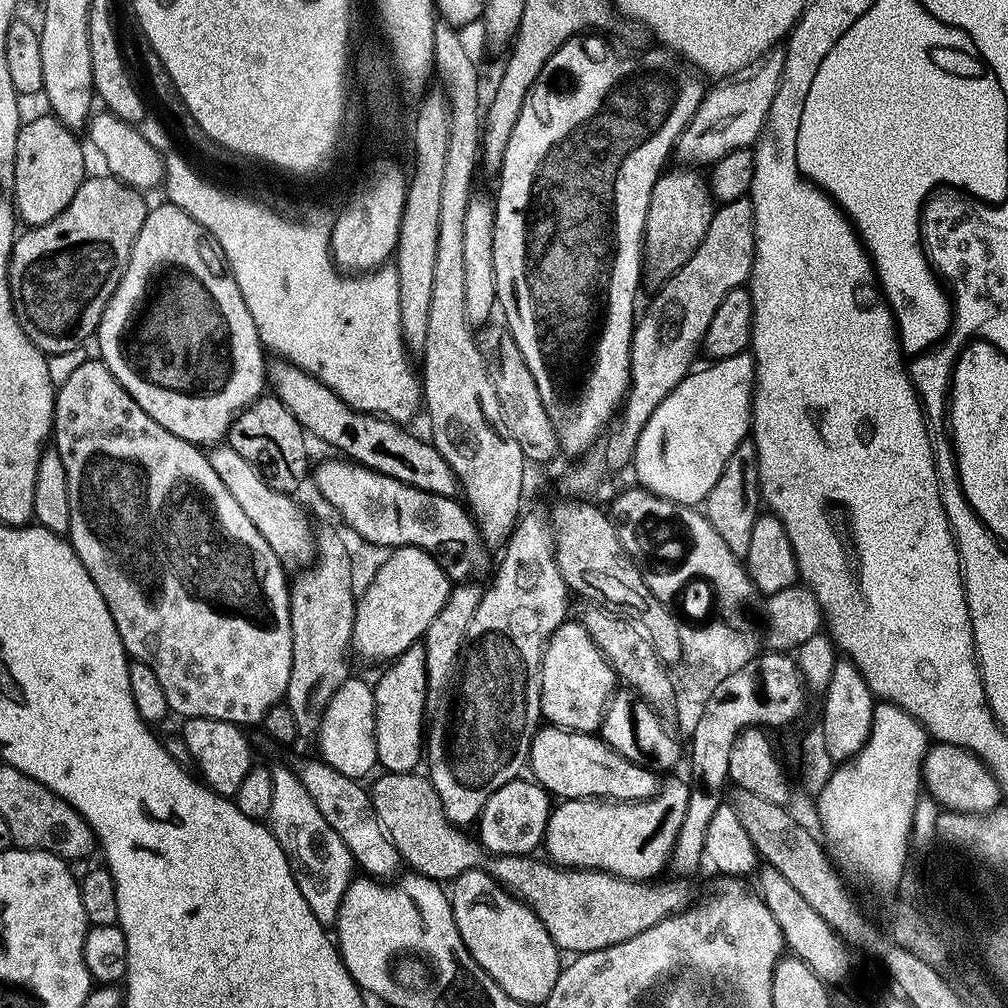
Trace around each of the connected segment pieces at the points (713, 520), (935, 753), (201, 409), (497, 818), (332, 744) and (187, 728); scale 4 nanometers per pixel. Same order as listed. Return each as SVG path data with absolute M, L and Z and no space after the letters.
M746 438L730 454L718 482L714 482L714 490L705 498L702 505L703 515L710 522L712 531L723 532L729 549L736 552L737 557L744 557L750 550L750 530L754 530L754 522L758 515L758 485L760 479L756 473L756 445Z
M933 743L924 755L922 784L941 809L949 812L990 810L1001 803L1000 787L994 774L972 752L953 744Z
M161 202L157 208L153 207L149 211L148 217L142 222L142 230L138 230L138 238L130 250L128 264L124 267L124 273L119 276L116 288L110 294L106 306L102 310L100 325L96 328L94 344L100 347L99 359L104 361L104 365L122 382L122 386L170 434L174 434L183 440L189 440L197 446L212 446L223 441L228 434L228 427L236 419L237 412L247 408L253 401L260 399L266 388L266 350L260 343L260 335L254 326L254 318L250 318L250 310L246 310L246 302L242 298L242 290L238 290L238 282L230 274L219 276L214 269L208 265L208 260L204 257L204 244L200 241L202 229L190 214L186 214L178 206Z
M517 778L489 796L478 817L478 840L494 856L531 855L543 843L545 826L551 816L552 800L544 787L535 781Z
M349 678L332 698L316 729L315 743L320 743L319 759L325 760L334 770L355 778L364 778L376 763L376 703L372 697L374 688L364 680Z
M187 717L180 728L184 748L190 759L196 763L199 779L220 796L235 797L242 789L242 780L253 768L252 748L244 737L245 729L238 724L214 718Z

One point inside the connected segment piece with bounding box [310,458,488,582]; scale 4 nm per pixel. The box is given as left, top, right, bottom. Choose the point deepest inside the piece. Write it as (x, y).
(385, 511)

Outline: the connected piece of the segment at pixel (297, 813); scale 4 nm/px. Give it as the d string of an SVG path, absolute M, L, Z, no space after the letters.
M280 764L271 765L269 769L273 786L270 789L272 797L268 800L267 823L290 862L290 870L298 882L298 890L302 890L302 898L306 898L306 906L310 906L320 924L335 925L342 898L354 879L352 854L342 838L330 830L330 822L322 818L318 806L314 806L314 798L306 794L306 786L302 786L295 771Z

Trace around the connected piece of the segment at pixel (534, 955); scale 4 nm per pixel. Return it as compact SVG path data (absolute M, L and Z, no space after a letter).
M484 870L462 873L452 880L450 899L458 934L478 966L510 998L526 1006L543 1005L562 971L562 956L529 905L516 899Z

